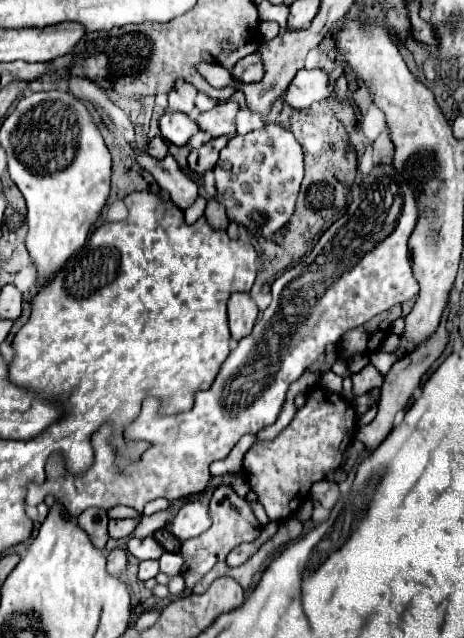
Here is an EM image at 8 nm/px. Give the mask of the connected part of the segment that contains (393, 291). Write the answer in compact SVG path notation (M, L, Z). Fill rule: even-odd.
M375 165L369 177L353 189L353 199L345 215L319 237L311 253L305 255L299 265L291 265L275 279L271 285L271 305L257 319L253 333L241 339L237 349L225 359L211 389L195 393L193 409L163 415L159 413L163 403L157 397L147 397L139 417L123 427L125 441L149 443L137 461L127 463L127 467L117 465L121 449L111 443L113 425L105 423L91 437L95 461L81 473L81 481L77 483L77 477L67 473L63 453L53 453L45 465L45 483L29 483L25 503L37 507L47 495L53 495L67 507L71 517L79 517L89 507L111 509L115 505L127 505L143 513L145 503L157 497L175 501L201 493L211 479L209 463L227 457L243 435L257 435L261 429L275 423L289 385L311 369L325 353L327 345L337 343L347 331L367 323L375 315L419 295L407 247L417 219L419 209L415 193L405 183L405 177L399 175L393 165ZM239 375L243 375L247 383L251 379L251 385L267 387L229 389L233 381L237 383Z

